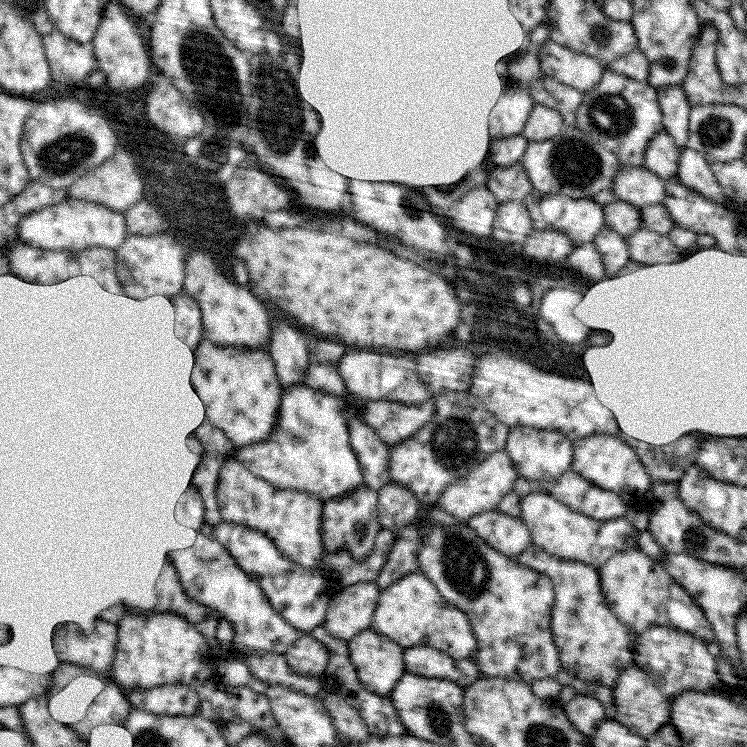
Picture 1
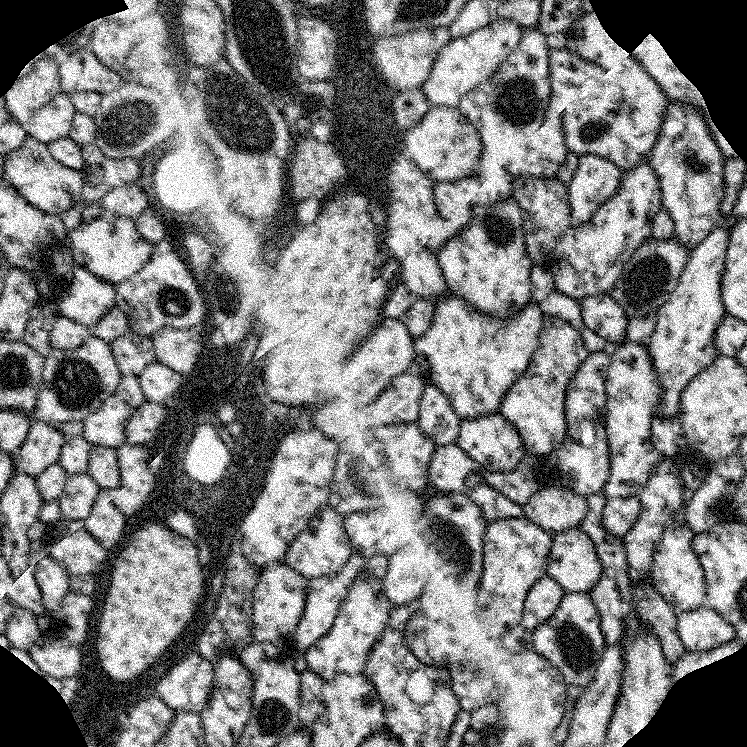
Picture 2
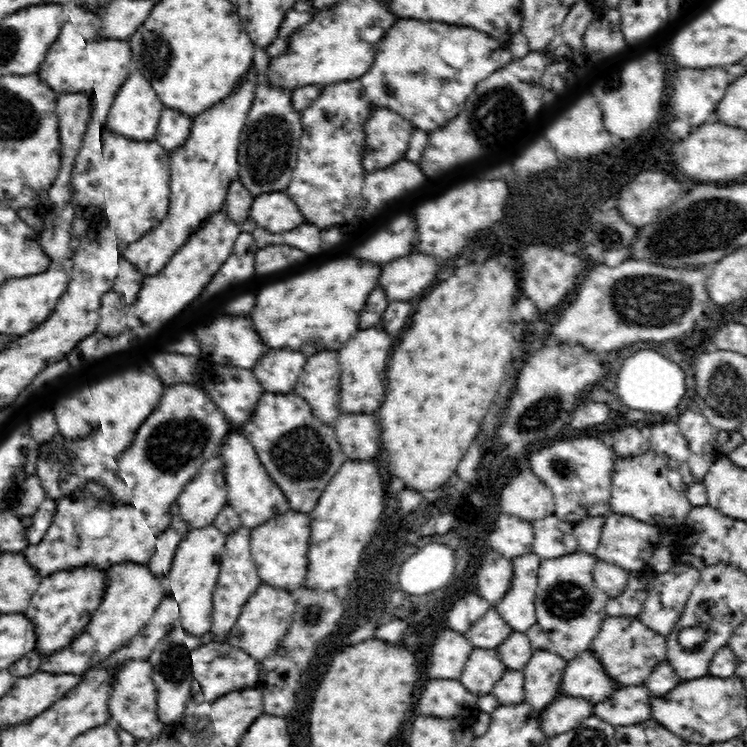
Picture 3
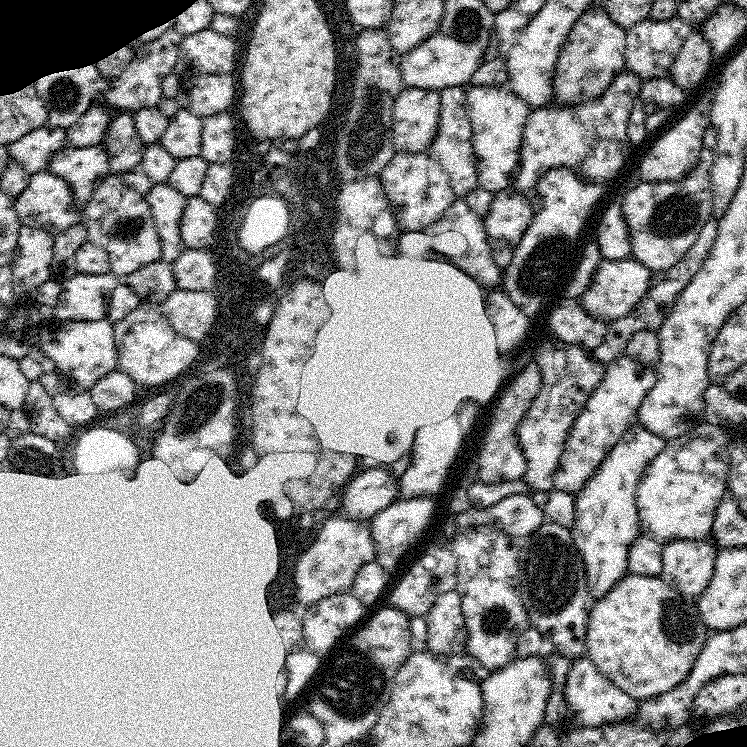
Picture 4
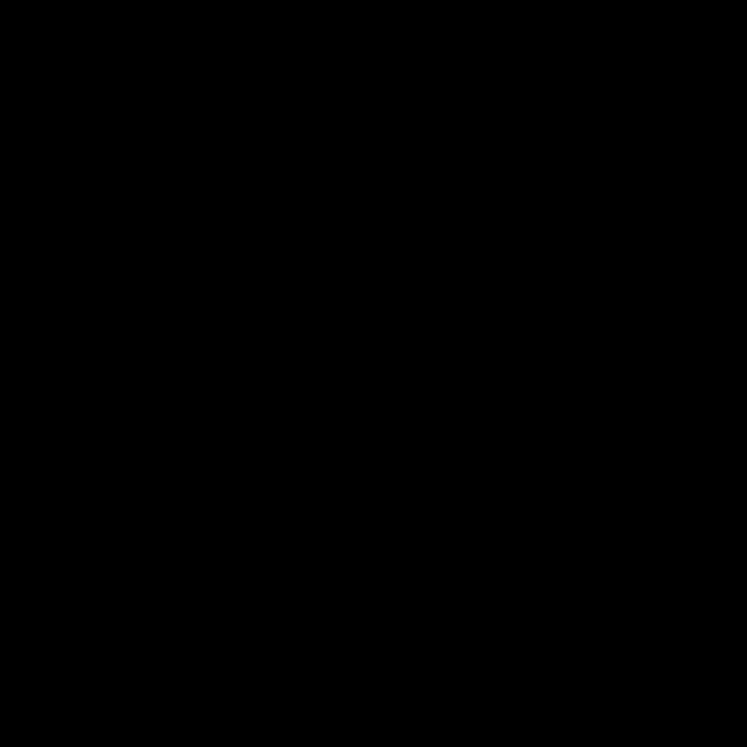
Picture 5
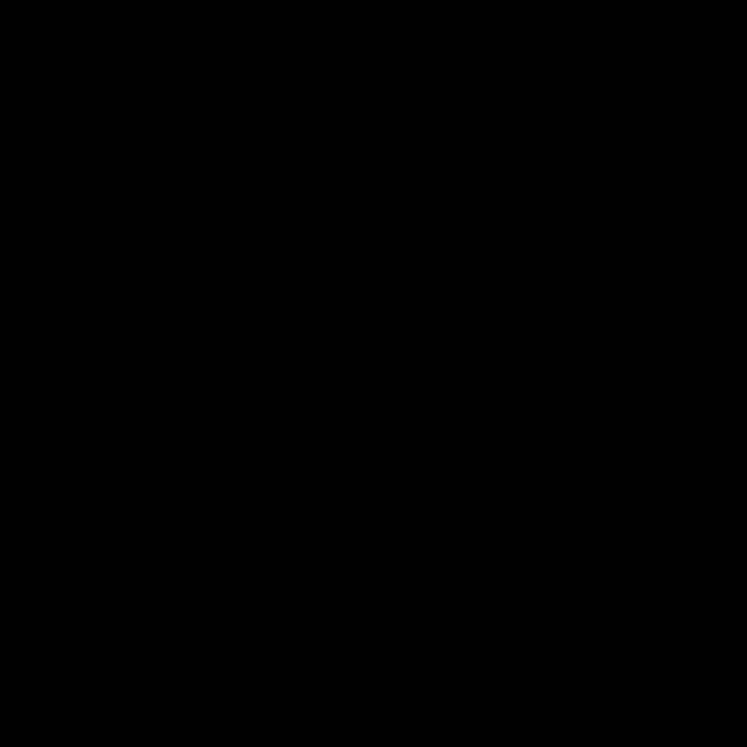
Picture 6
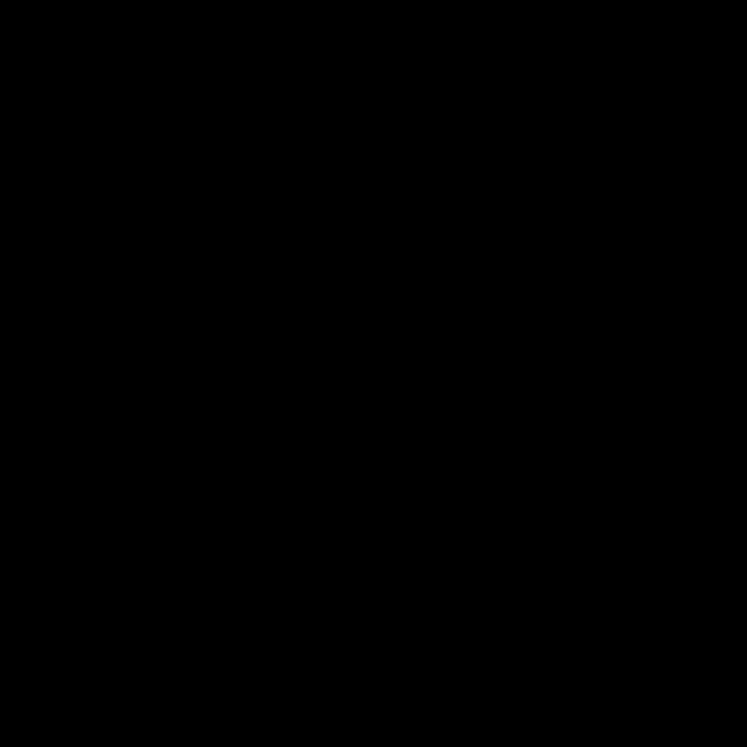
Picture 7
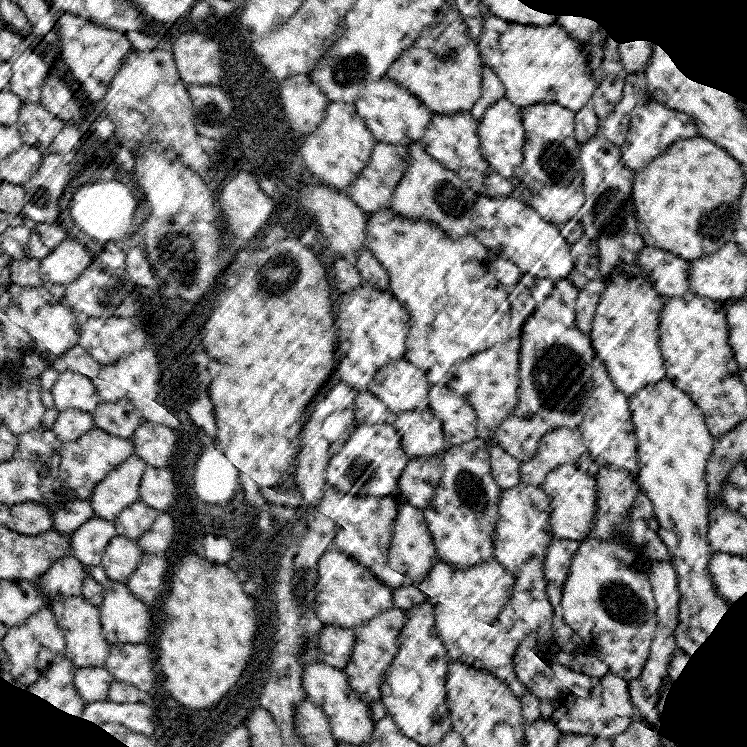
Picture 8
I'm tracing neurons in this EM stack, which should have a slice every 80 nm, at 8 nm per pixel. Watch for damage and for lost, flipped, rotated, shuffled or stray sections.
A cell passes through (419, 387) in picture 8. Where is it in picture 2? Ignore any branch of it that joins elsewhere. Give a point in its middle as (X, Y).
(399, 403)

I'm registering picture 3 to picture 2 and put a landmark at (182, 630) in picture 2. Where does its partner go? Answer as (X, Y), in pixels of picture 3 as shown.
(308, 707)

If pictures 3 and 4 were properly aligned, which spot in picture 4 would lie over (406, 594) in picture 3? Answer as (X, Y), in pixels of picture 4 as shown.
(283, 187)

